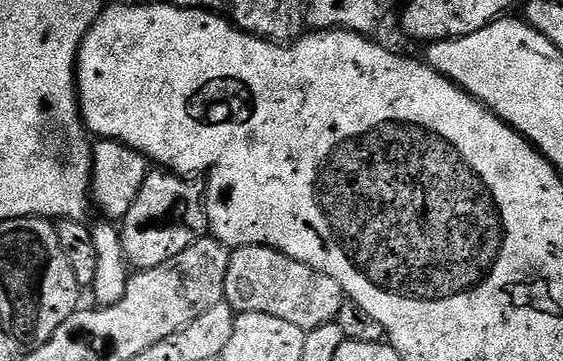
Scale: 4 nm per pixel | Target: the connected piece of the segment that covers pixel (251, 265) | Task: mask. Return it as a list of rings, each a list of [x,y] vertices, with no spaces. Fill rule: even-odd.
[[[239,245],[229,254],[224,301],[233,308],[236,314],[275,315],[275,319],[283,319],[286,323],[308,331],[315,327],[323,327],[323,323],[336,321],[346,300],[343,287],[339,287],[339,283],[335,279],[331,279],[331,275],[327,275],[307,263],[299,263],[299,259],[289,257],[277,249],[266,245]]]

